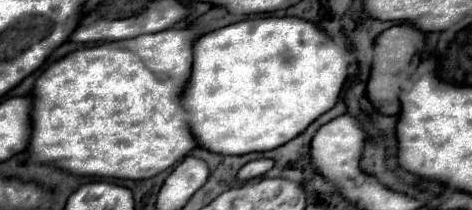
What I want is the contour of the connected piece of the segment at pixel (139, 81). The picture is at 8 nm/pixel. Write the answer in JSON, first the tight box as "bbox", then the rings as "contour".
{"bbox":[27,30,197,180],"contour":[[[163,30],[159,34],[143,34],[139,38],[131,40],[119,40],[119,42],[109,42],[101,46],[91,46],[91,48],[81,48],[65,58],[53,62],[43,70],[43,74],[37,78],[31,98],[35,106],[31,106],[31,142],[27,142],[27,152],[29,156],[39,162],[39,164],[49,164],[59,170],[65,170],[73,176],[99,176],[99,178],[123,178],[123,180],[145,180],[161,174],[163,170],[175,166],[181,162],[197,144],[193,140],[193,134],[187,124],[187,112],[181,106],[181,92],[187,84],[189,72],[191,72],[191,52],[193,52],[193,42],[195,42],[193,30]]]}

